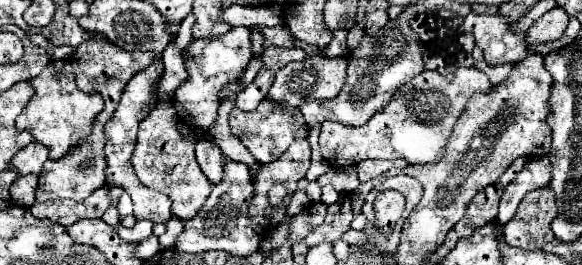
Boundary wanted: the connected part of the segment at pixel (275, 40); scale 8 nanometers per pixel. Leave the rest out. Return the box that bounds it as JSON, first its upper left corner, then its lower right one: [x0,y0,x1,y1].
[253,24,295,50]

